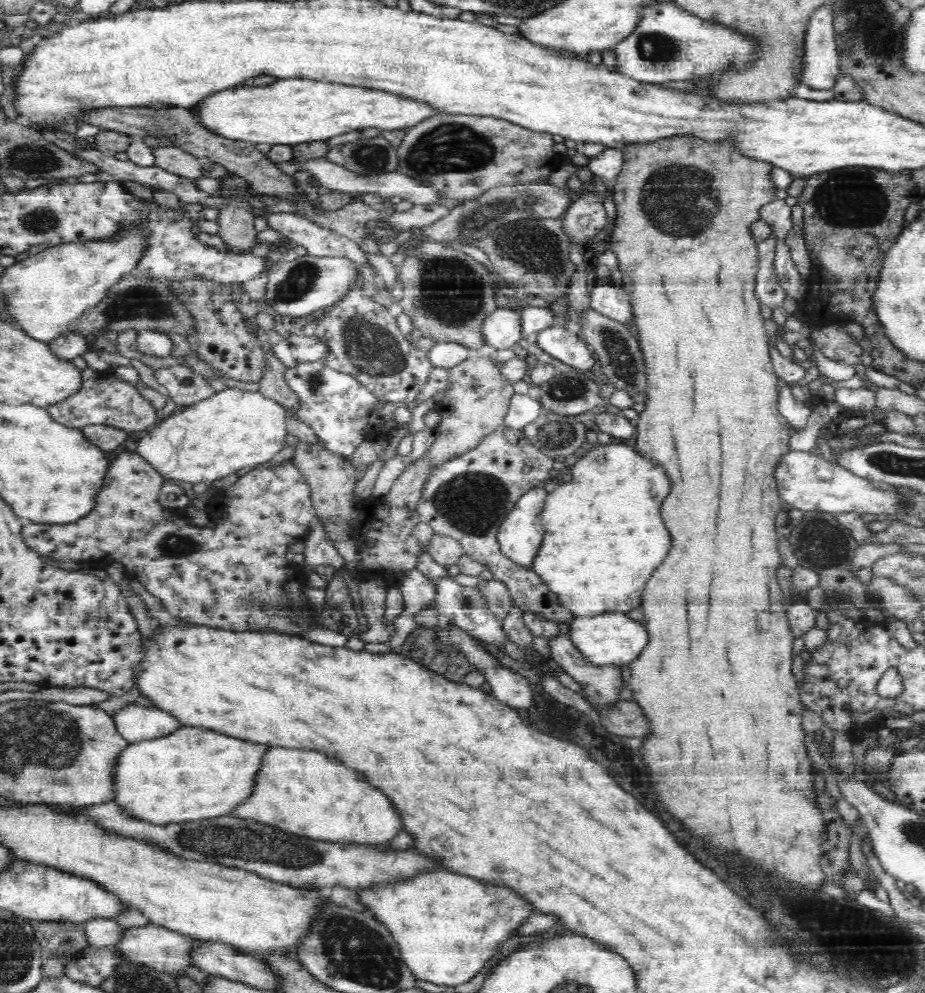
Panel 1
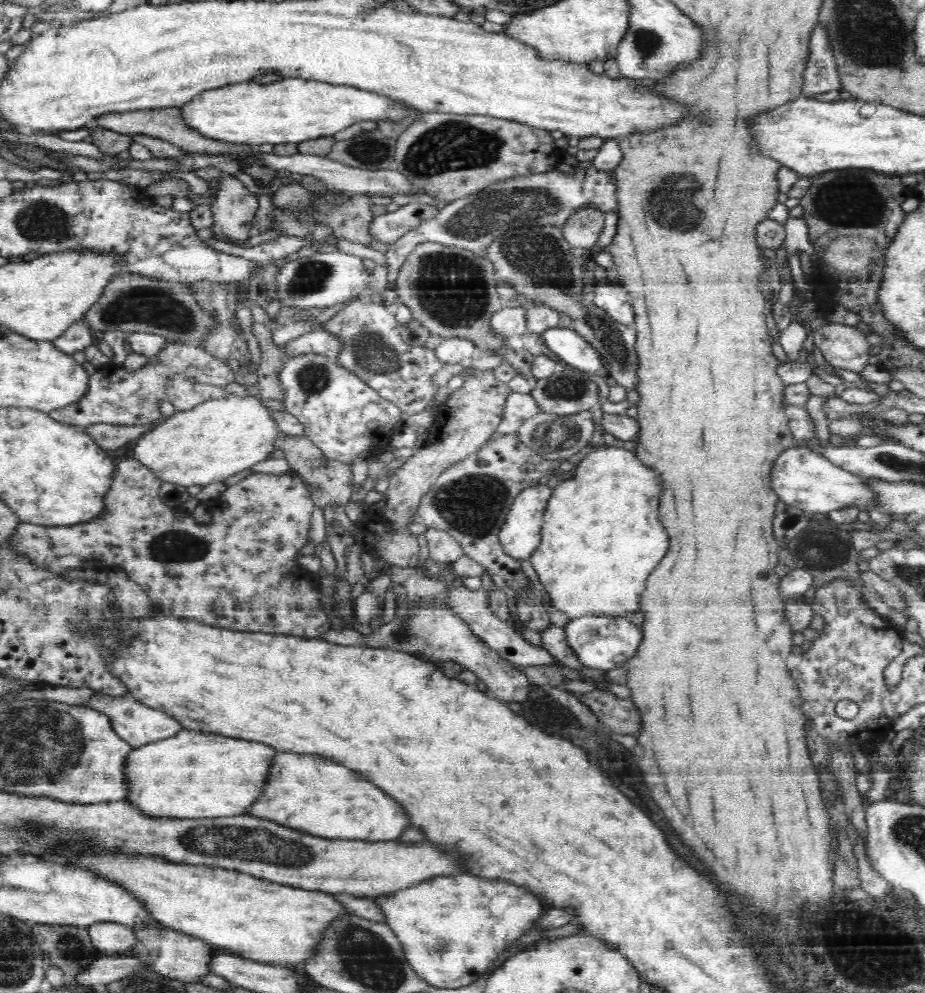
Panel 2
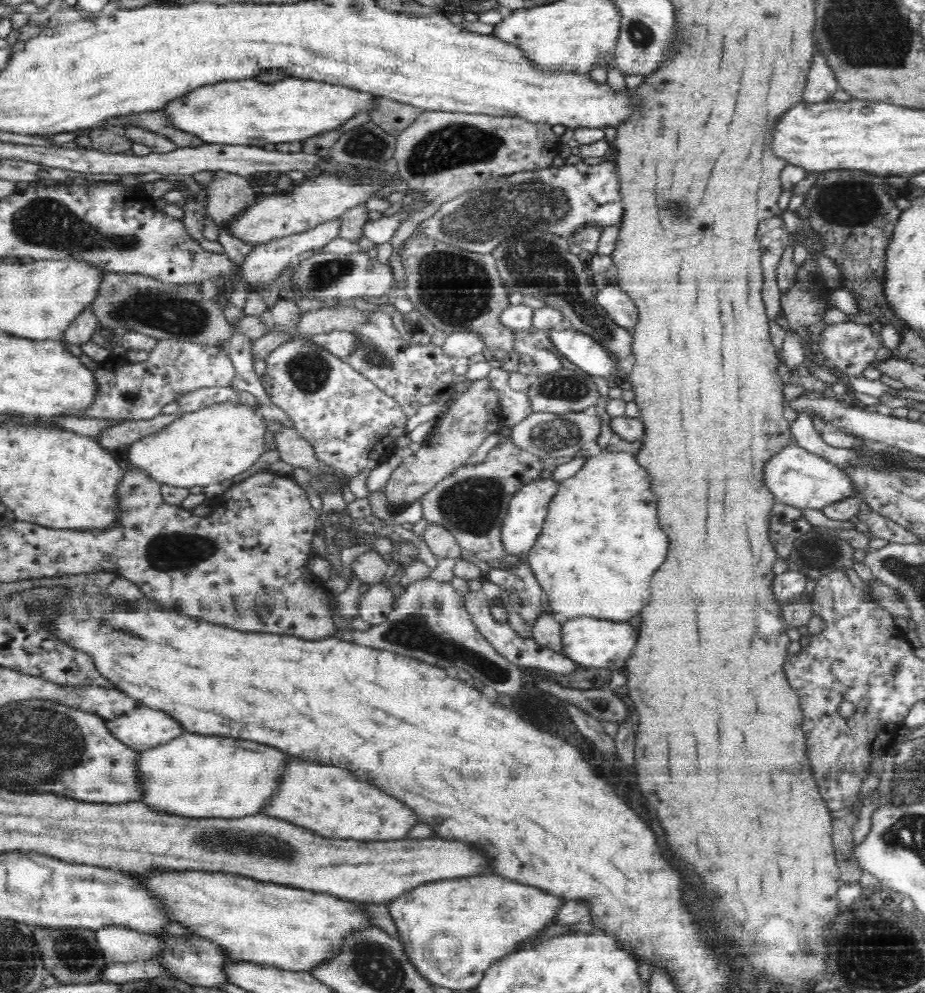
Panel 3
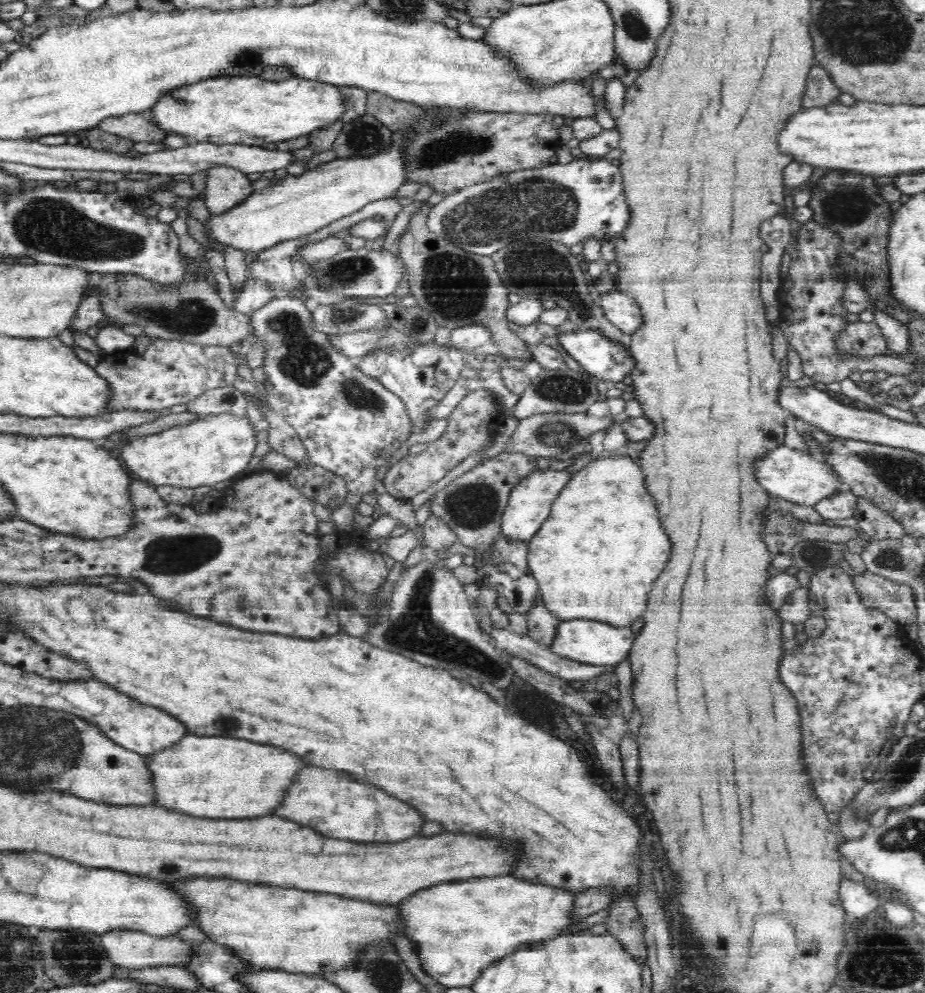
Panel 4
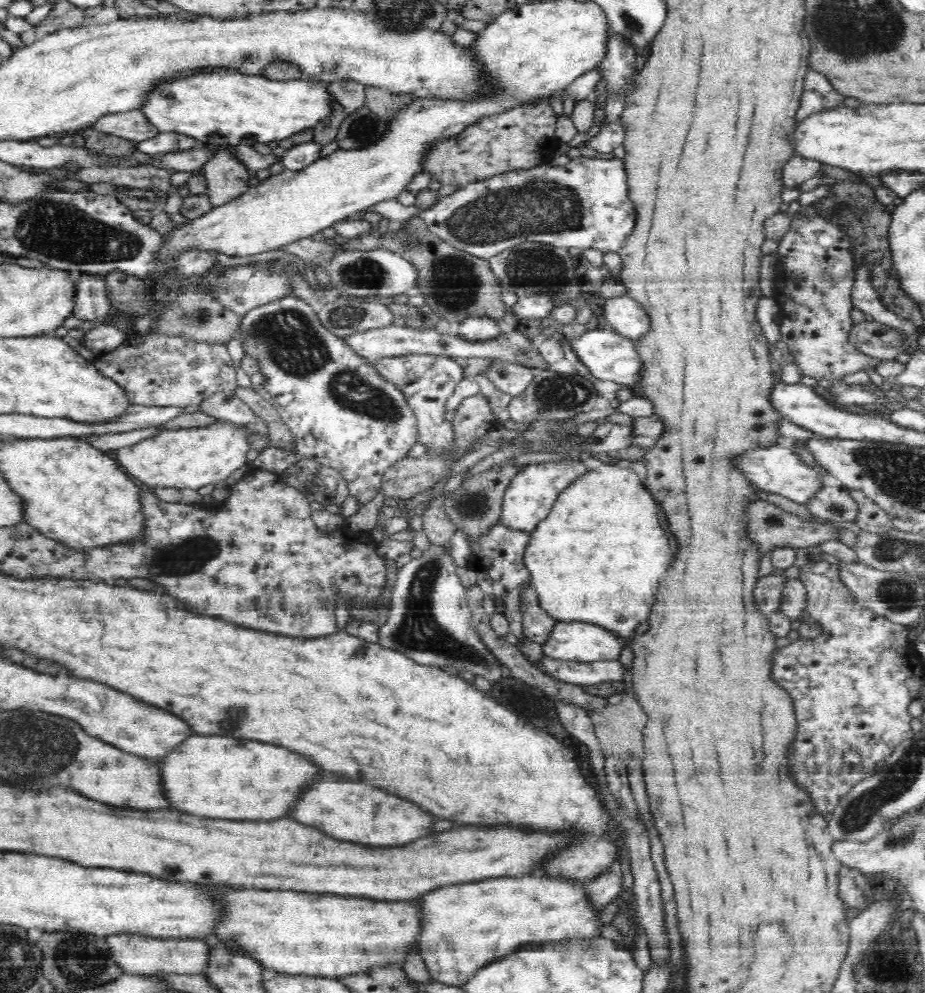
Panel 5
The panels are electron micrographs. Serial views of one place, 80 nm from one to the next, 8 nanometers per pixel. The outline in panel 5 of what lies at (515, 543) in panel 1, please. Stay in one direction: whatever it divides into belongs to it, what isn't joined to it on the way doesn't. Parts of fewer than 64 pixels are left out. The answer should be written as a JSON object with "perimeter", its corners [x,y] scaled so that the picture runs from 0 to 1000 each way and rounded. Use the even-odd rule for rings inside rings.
{"perimeter":[[[621,463],[571,468],[547,492],[539,528],[551,535],[574,538],[585,524],[594,519],[603,498],[634,474],[635,471],[628,465]]]}

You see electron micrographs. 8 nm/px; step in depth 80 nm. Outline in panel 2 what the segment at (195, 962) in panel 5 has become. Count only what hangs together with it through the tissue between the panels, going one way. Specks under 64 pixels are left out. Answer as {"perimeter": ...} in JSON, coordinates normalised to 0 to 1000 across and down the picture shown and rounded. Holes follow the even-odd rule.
{"perimeter":[[[102,928],[94,936],[99,951],[107,959],[138,960],[138,955],[145,949],[143,935],[129,928]]]}

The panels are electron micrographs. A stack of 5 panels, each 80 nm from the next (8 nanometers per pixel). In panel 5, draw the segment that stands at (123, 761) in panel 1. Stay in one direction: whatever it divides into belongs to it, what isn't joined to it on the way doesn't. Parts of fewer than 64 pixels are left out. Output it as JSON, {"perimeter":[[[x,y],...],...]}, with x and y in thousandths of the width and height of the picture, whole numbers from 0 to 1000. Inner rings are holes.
{"perimeter":[[[210,741],[201,743],[187,753],[181,761],[169,765],[171,785],[177,805],[184,814],[191,817],[223,822],[223,824],[244,824],[244,826],[292,826],[309,822],[314,810],[318,808],[326,790],[333,790],[342,779],[342,773],[326,761],[298,753],[294,749],[281,749],[270,745],[255,745],[246,741]]]}

